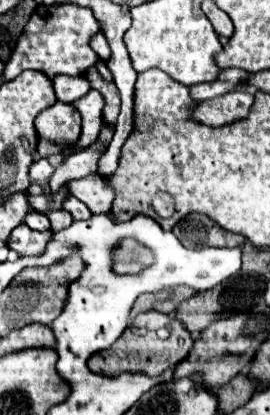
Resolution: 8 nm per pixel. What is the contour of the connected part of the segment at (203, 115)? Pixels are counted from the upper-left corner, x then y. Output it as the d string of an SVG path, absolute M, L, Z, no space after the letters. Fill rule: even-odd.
M232 91L214 99L208 99L204 103L198 103L194 109L194 119L220 127L220 125L230 125L240 119L248 117L248 111L254 103L254 95L248 91Z

